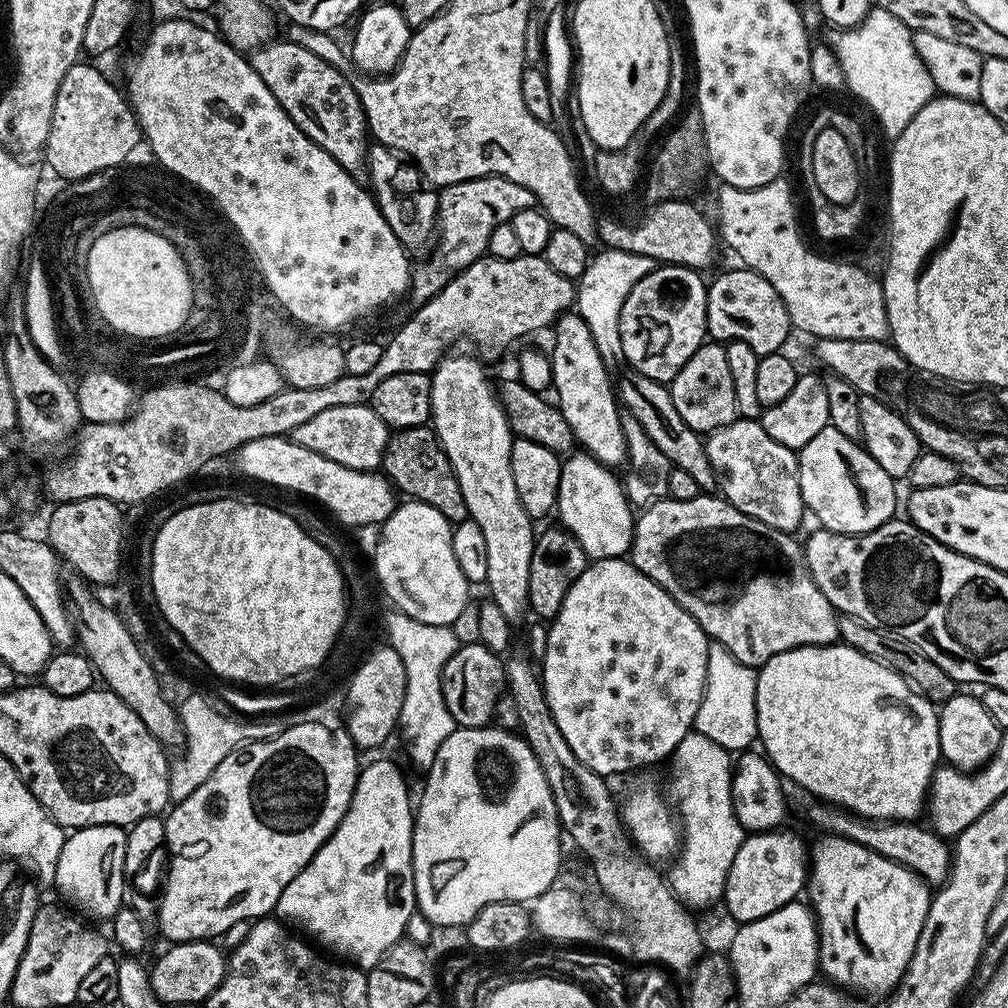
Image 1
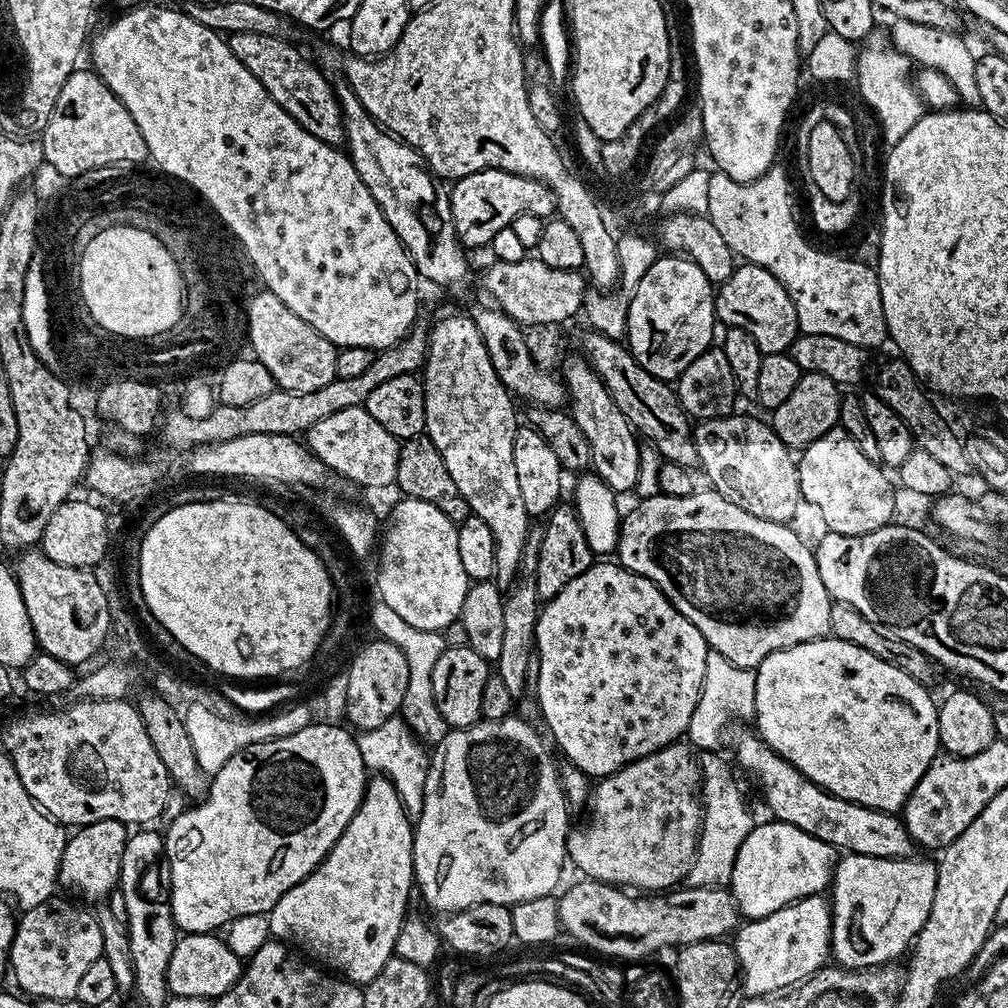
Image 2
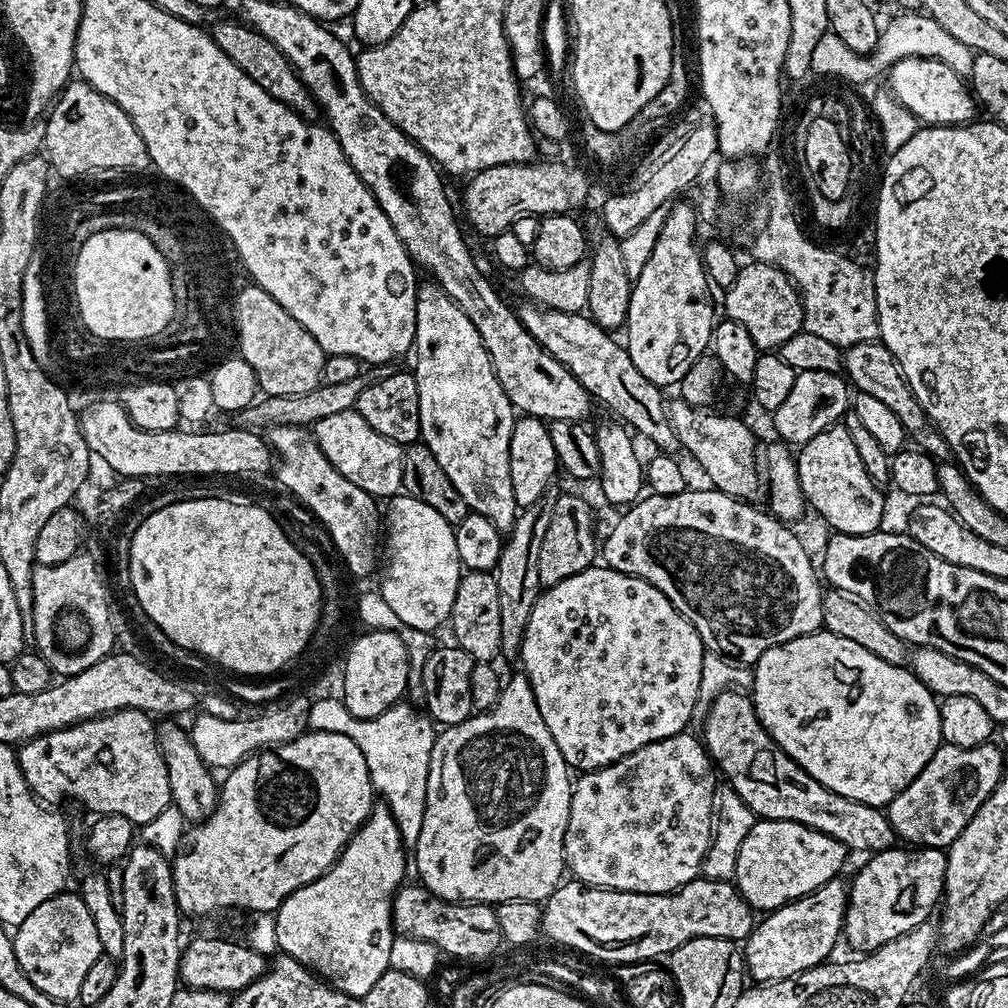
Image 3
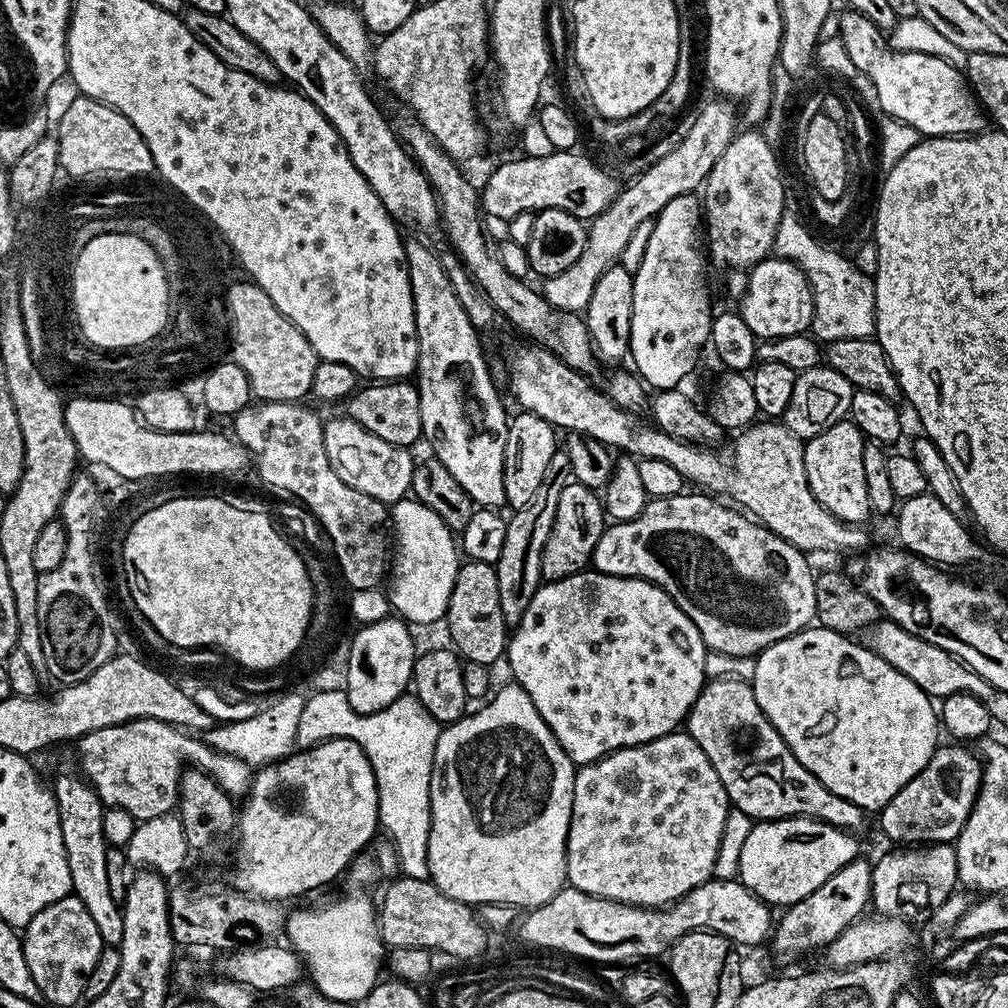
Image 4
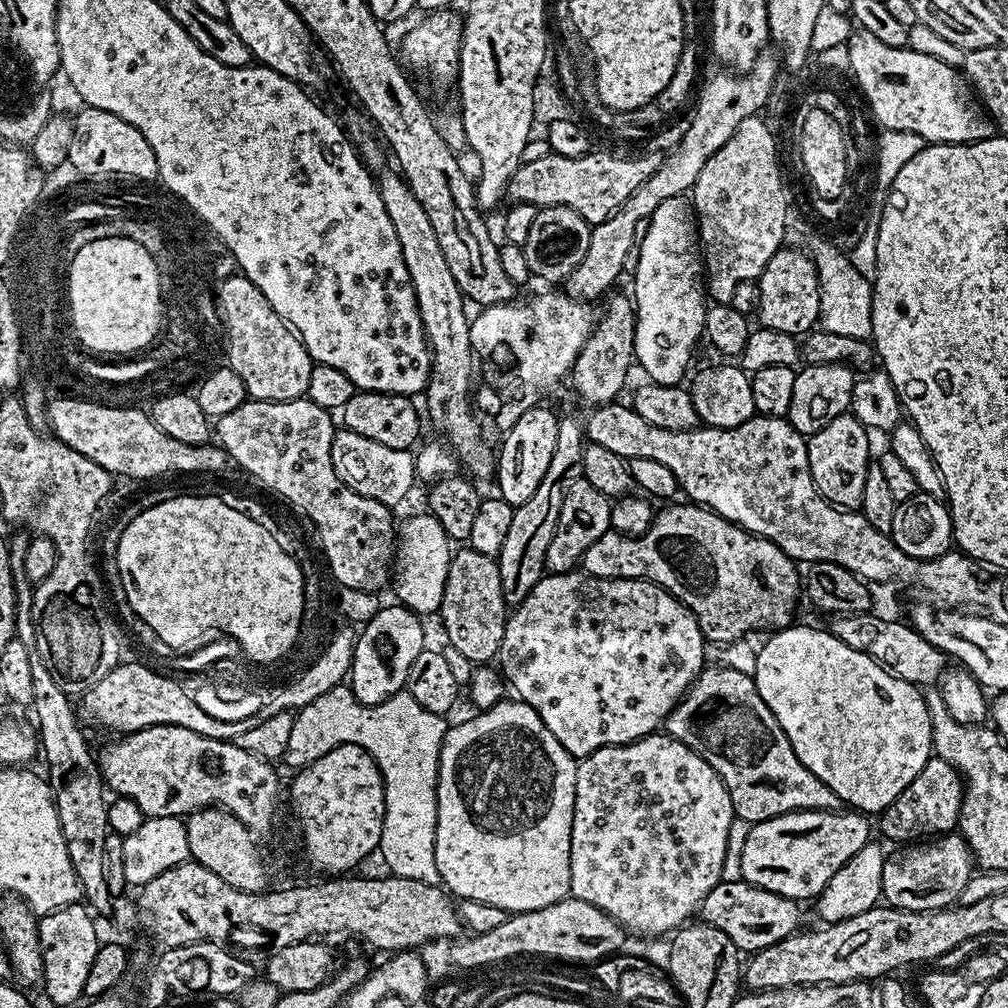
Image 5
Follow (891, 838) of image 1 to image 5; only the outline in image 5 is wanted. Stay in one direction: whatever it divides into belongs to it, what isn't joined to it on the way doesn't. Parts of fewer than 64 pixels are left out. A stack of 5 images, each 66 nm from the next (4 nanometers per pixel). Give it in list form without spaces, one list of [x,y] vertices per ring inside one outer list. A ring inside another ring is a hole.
[[[705,667],[662,728],[714,766],[730,794],[735,819],[754,825],[787,812],[841,811],[838,794],[802,766],[751,676],[729,668]]]

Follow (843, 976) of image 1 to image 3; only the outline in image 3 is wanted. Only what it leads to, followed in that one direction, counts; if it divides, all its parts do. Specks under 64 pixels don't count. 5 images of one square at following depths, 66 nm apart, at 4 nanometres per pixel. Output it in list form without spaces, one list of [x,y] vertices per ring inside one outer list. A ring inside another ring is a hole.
[[[893,846],[869,855],[867,860],[868,865],[850,880],[848,909],[844,915],[842,936],[856,954],[873,952],[929,919],[941,903],[948,865],[945,849],[923,846],[915,850]]]

